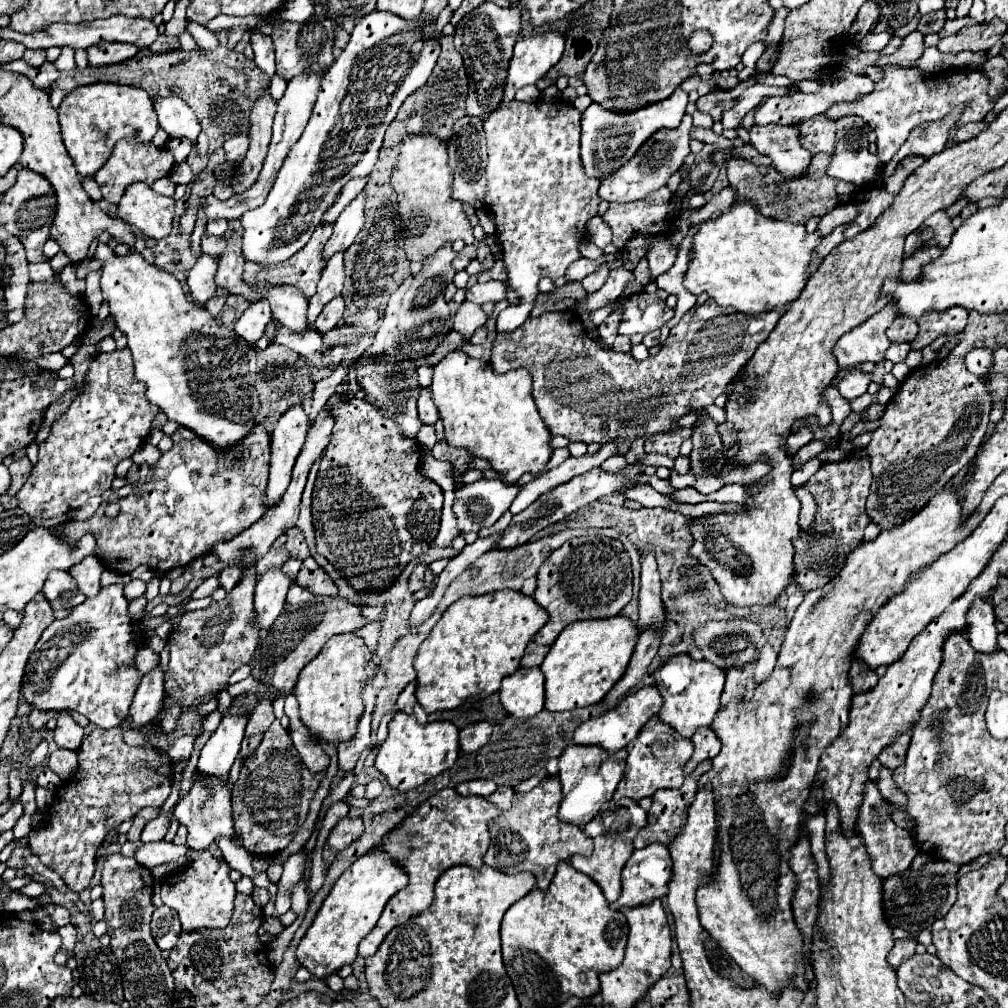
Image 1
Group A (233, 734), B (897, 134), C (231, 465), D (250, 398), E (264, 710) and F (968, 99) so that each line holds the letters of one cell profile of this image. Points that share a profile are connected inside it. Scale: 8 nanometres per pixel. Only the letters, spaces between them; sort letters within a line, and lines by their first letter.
A
B F
C
D
E

